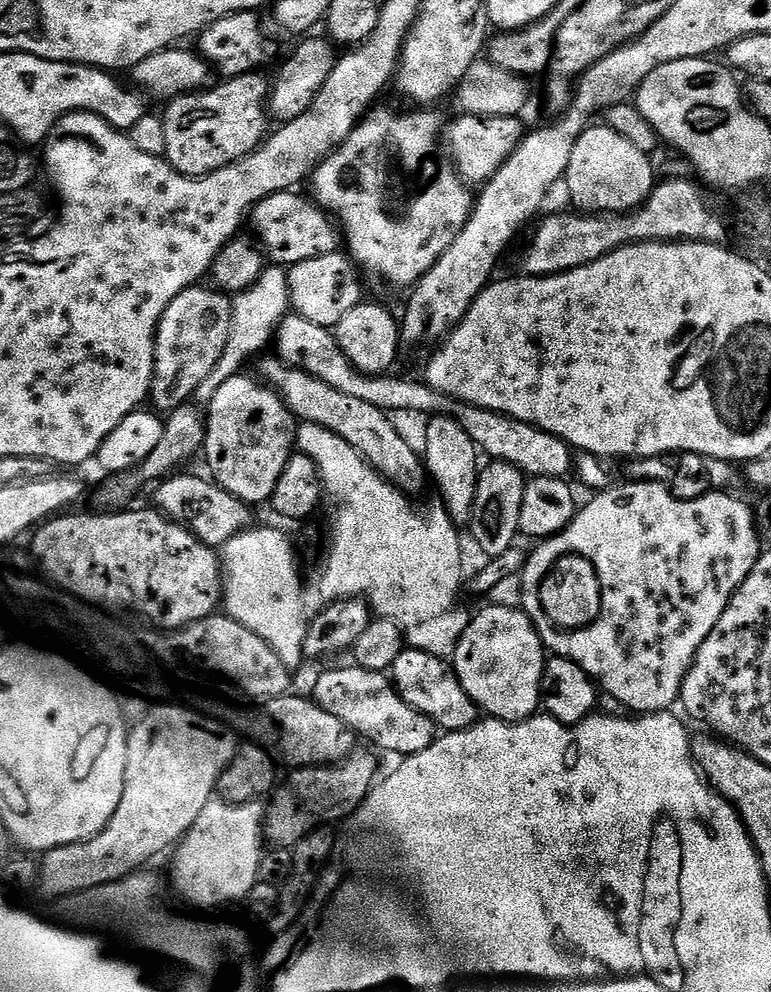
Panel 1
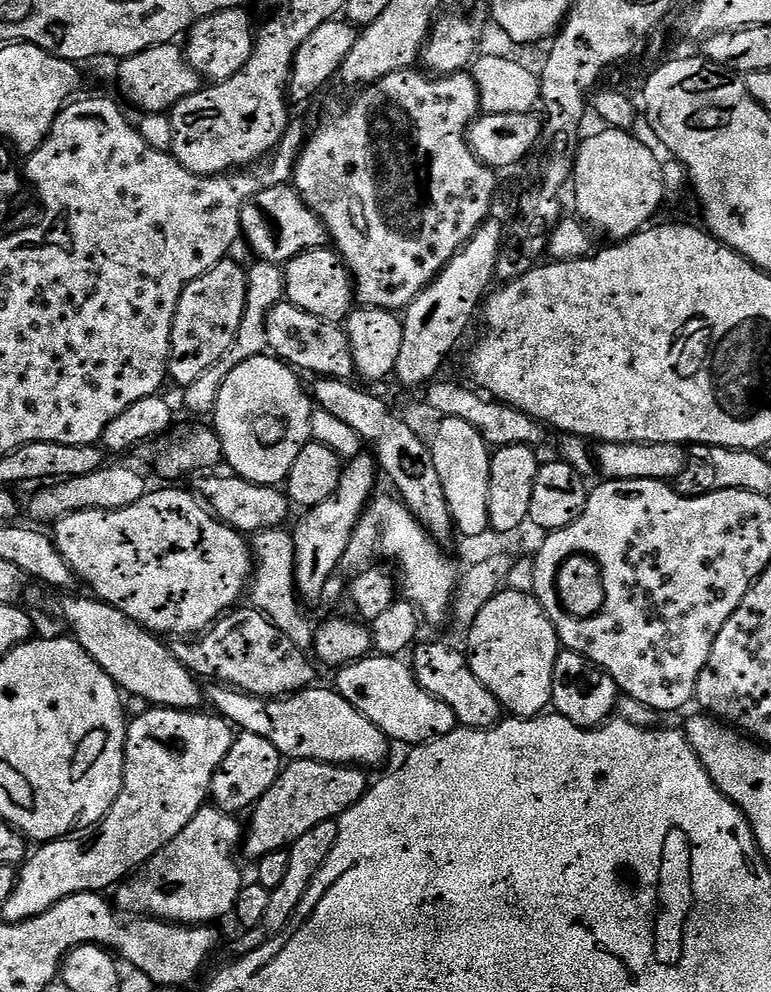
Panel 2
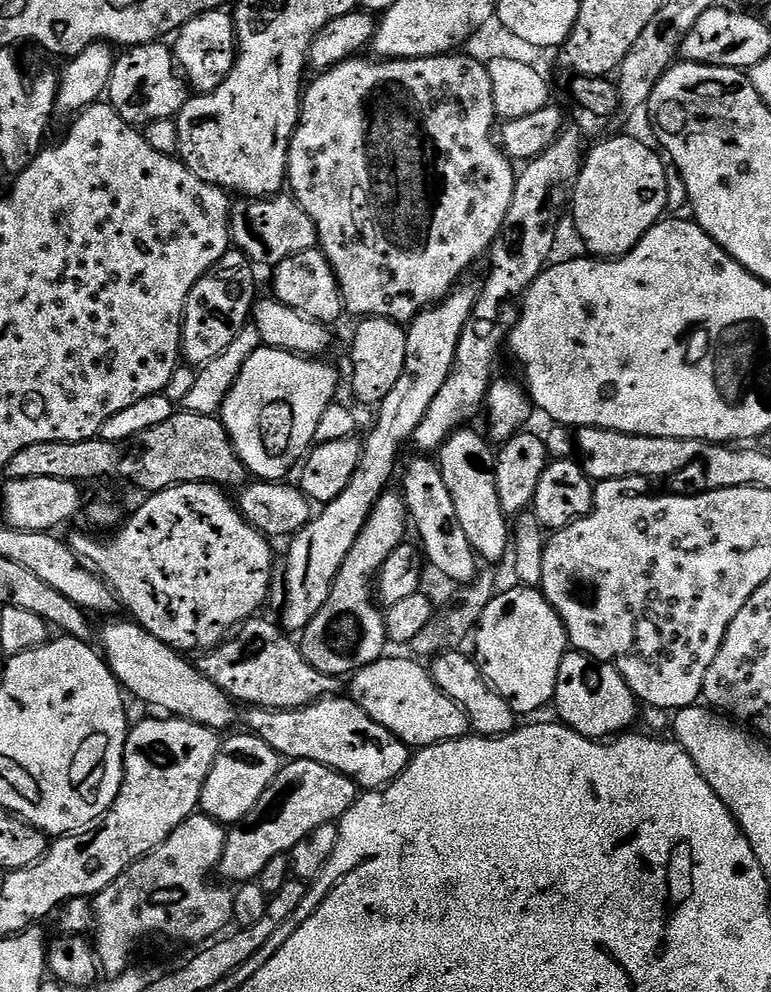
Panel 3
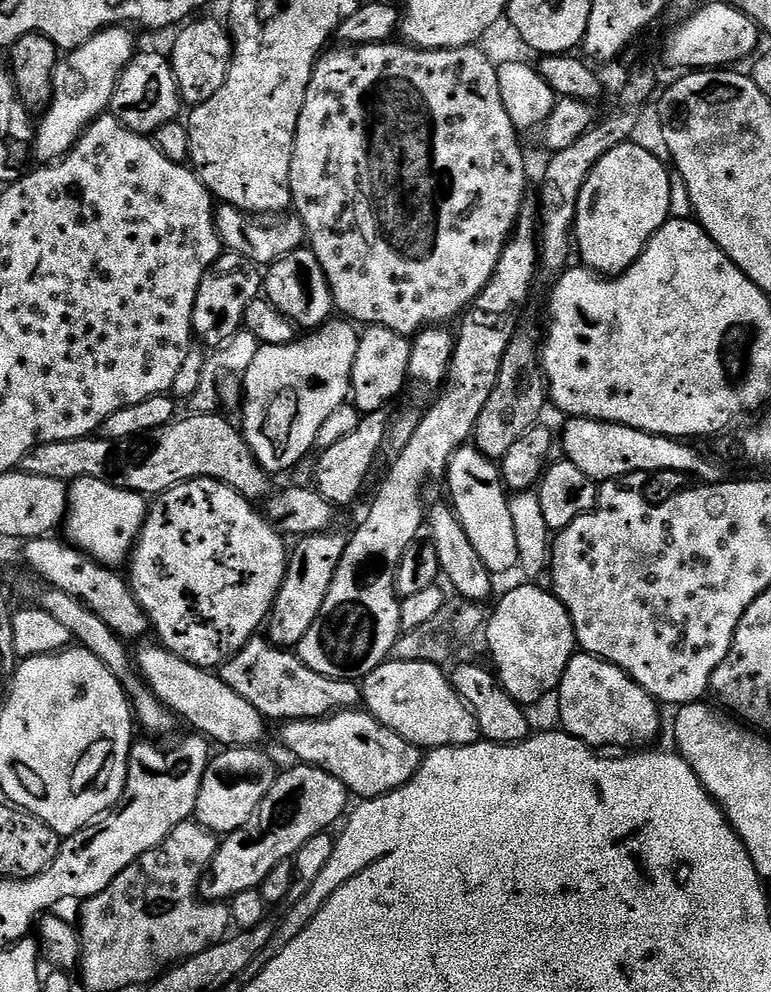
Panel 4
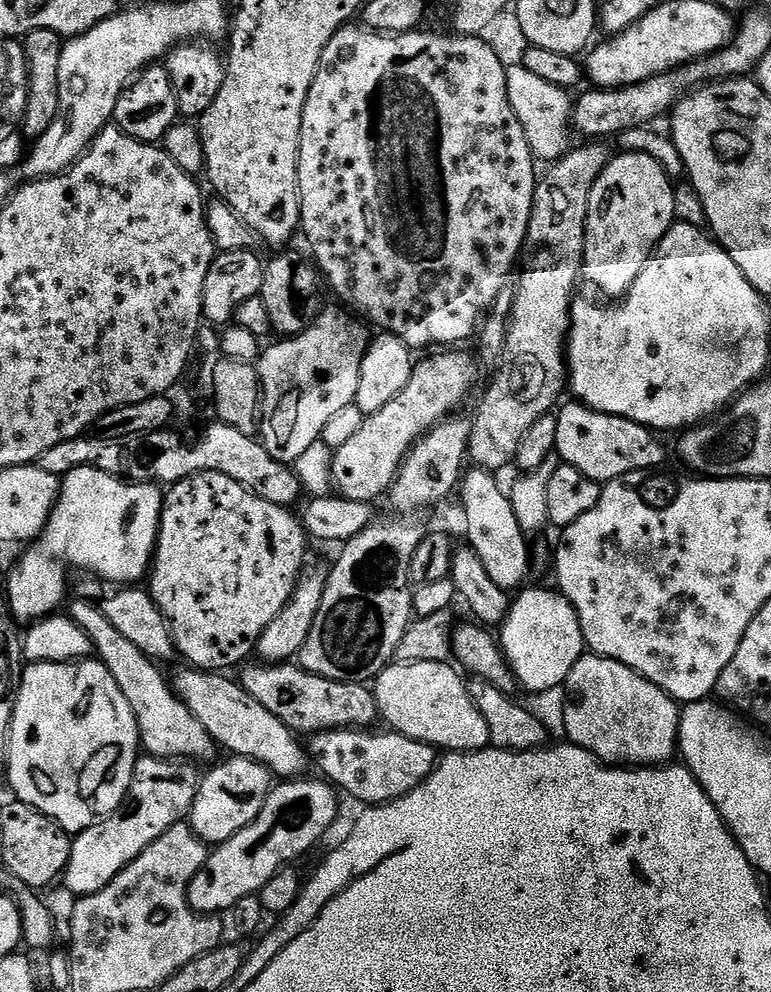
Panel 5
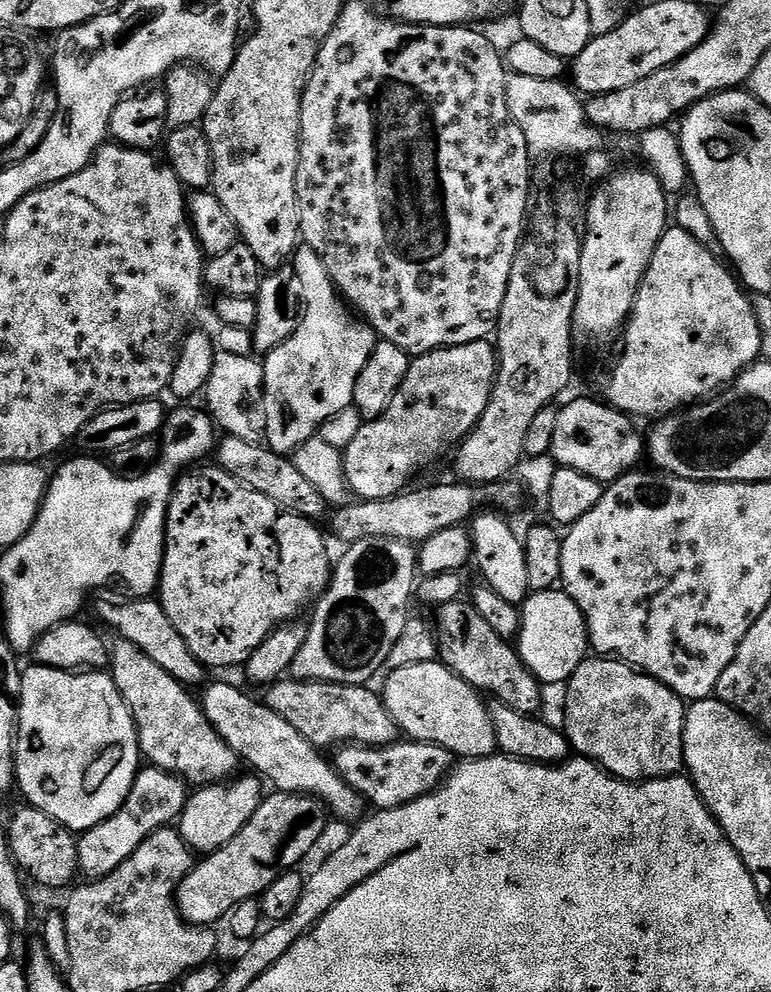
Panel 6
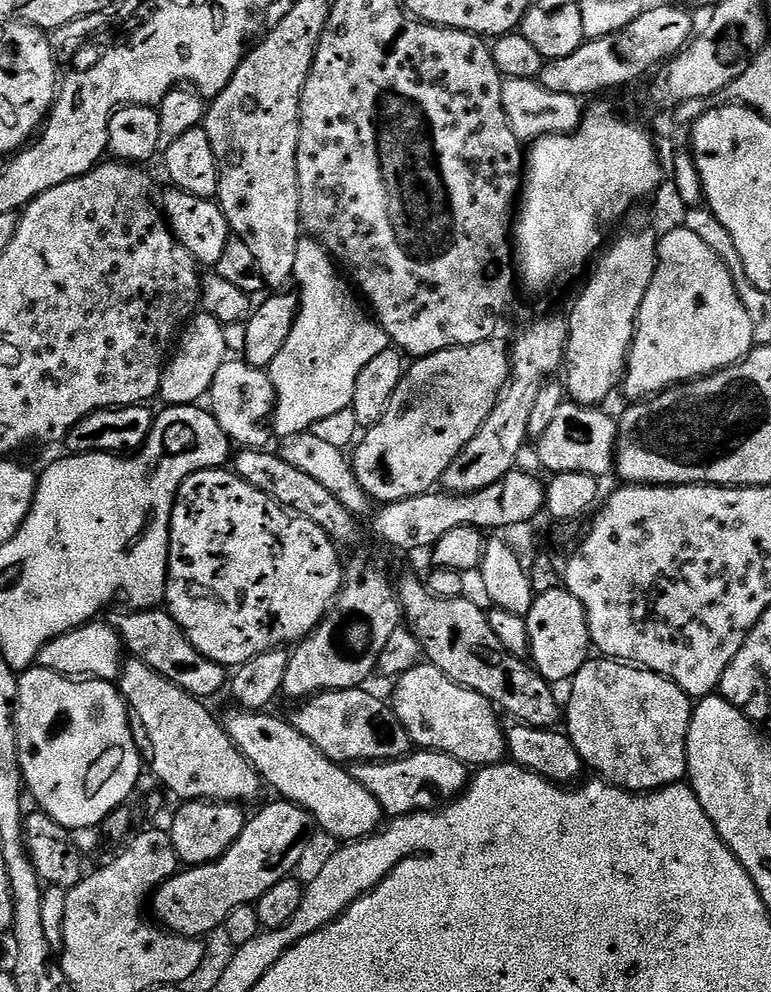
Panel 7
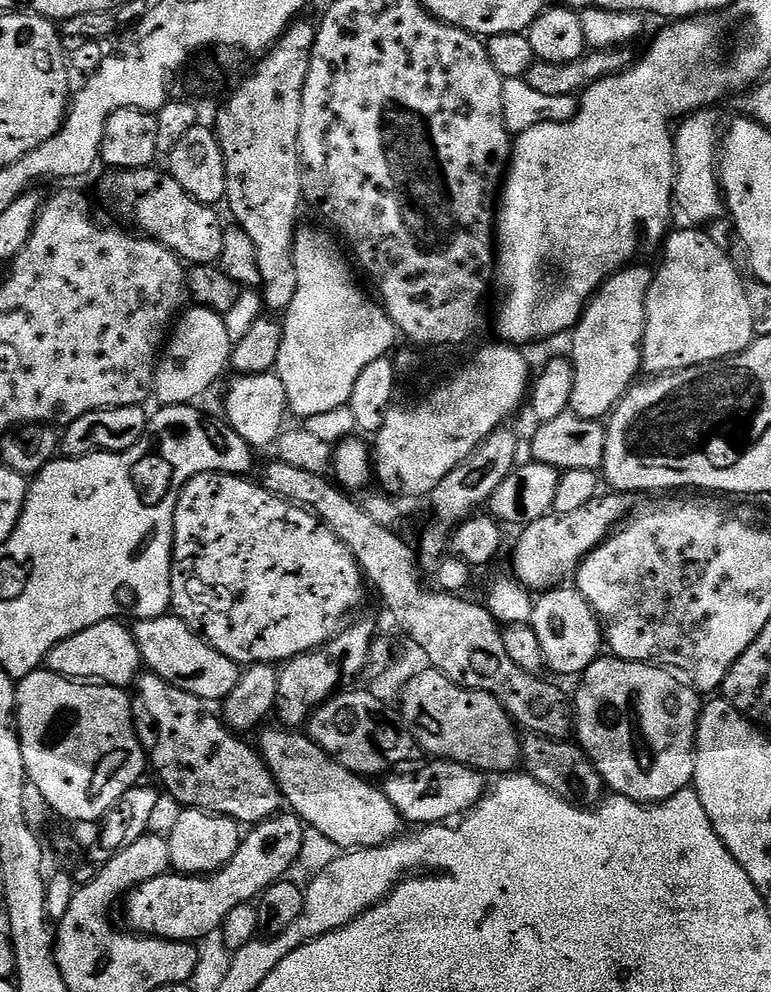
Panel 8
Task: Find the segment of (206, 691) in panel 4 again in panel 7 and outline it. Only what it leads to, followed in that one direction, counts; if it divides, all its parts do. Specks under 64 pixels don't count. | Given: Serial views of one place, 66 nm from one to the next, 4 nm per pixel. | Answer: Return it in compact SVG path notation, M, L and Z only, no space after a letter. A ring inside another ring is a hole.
M236 710L233 716L223 717L222 720L228 736L236 743L238 751L256 767L261 781L267 787L269 784L277 792L277 797L306 809L316 819L321 833L329 832L330 835L337 836L340 842L362 840L377 831L386 816L380 808L378 798L374 798L366 786L359 784L345 765L326 758L326 754L322 754L322 750L318 750L318 746L314 746L314 742L310 742L310 738L303 736L287 719L279 720L276 716L267 716L268 714L264 710Z

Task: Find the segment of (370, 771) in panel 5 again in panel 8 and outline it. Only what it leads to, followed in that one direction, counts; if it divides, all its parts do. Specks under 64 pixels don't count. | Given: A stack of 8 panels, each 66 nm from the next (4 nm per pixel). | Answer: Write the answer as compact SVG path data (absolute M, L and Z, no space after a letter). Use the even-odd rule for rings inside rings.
M436 758L428 763L432 764L426 765L425 768L417 767L415 770L389 775L383 781L382 791L386 798L390 798L390 802L394 802L394 810L398 810L401 821L408 823L409 820L412 826L443 824L455 821L461 814L471 812L486 791L485 773L453 760Z

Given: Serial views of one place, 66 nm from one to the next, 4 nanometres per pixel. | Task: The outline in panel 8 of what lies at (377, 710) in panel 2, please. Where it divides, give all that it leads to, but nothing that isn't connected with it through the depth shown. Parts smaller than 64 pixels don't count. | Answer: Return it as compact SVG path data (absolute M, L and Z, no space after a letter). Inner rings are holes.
M435 670L420 672L404 688L402 719L429 757L468 764L485 774L512 774L521 763L517 725L494 697L463 688Z

